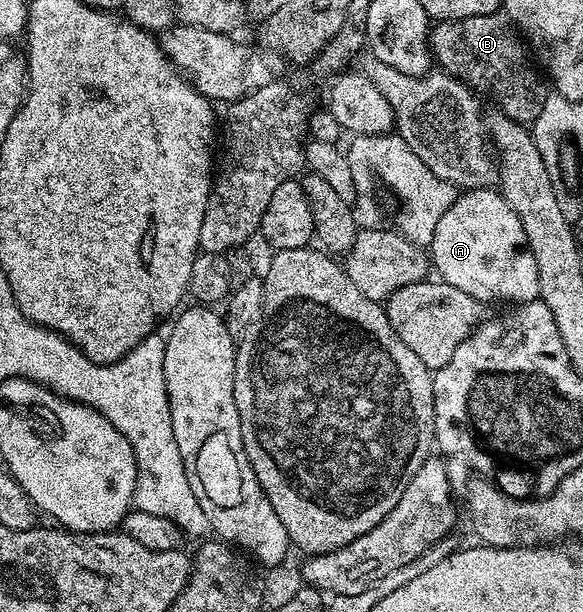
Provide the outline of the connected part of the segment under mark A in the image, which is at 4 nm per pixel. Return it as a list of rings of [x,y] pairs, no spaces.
[[[487,187],[459,192],[438,213],[436,231],[434,238],[430,240],[428,253],[436,273],[438,269],[437,276],[452,287],[460,287],[460,291],[472,295],[475,301],[485,303],[498,301],[503,297],[506,301],[514,301],[510,303],[525,303],[539,296],[538,267],[533,254],[523,248],[526,244],[526,232],[520,223],[518,212],[502,198],[497,188]]]

